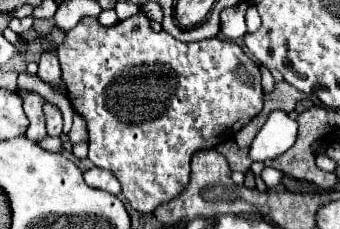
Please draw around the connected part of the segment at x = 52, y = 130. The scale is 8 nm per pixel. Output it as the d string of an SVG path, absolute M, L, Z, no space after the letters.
M44 102L42 110L44 110L44 116L46 116L48 134L50 136L60 136L62 134L62 112L60 112L60 108L50 104L50 102Z

